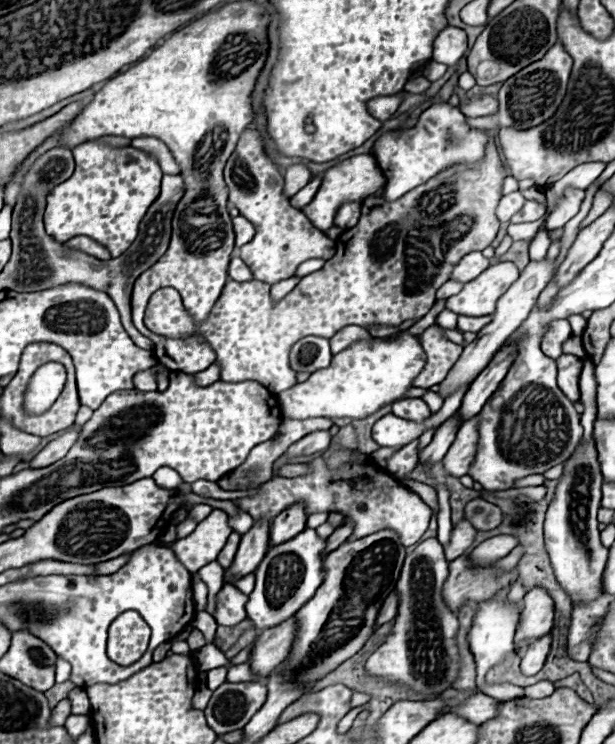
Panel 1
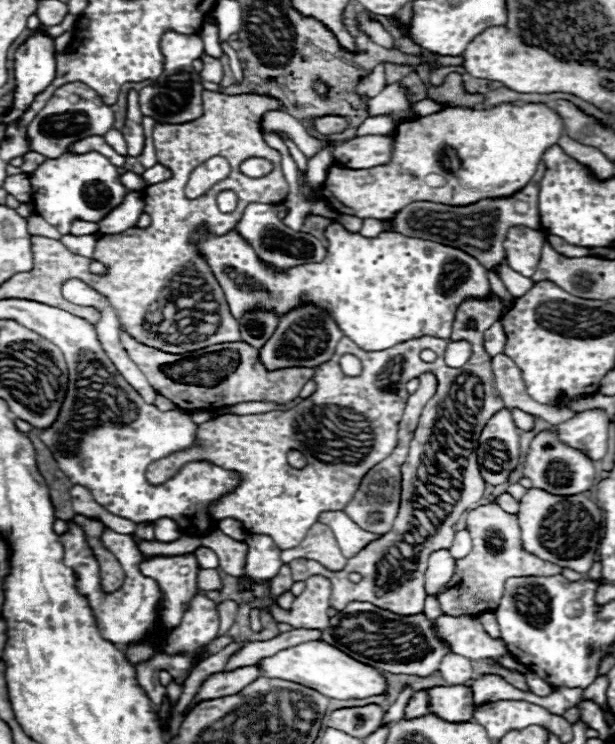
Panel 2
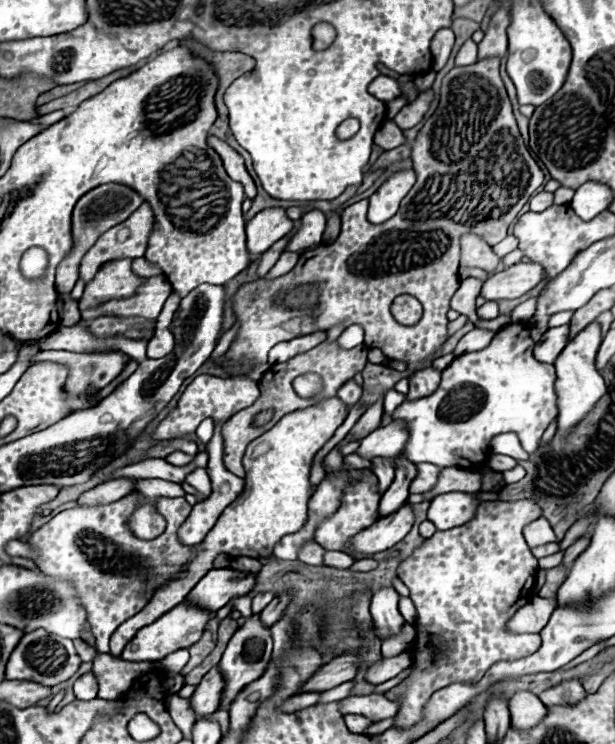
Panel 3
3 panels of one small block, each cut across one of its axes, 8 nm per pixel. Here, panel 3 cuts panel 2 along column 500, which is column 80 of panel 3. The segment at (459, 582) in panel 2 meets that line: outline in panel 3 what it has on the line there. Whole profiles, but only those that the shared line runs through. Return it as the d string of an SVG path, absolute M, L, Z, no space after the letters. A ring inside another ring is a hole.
M130 494L104 506L64 510L34 530L26 540L32 548L36 548L34 562L44 574L64 576L74 582L78 598L82 598L84 608L88 610L96 648L104 654L110 652L108 642L114 630L144 608L146 598L142 594L156 592L196 554L196 546L182 546L176 534L178 526L192 510L184 498L160 498L156 502L158 512L166 518L166 530L154 540L134 538L126 524L128 516L136 508L136 502L138 498Z

